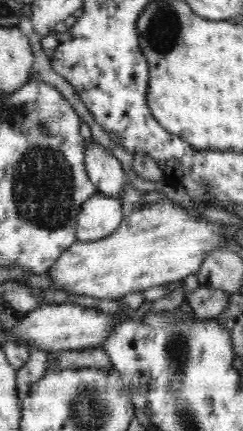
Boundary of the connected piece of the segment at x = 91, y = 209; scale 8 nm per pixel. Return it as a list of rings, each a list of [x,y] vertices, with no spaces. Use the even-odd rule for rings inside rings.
[[[96,193],[88,197],[75,218],[78,242],[101,240],[118,229],[125,217],[120,199]]]

